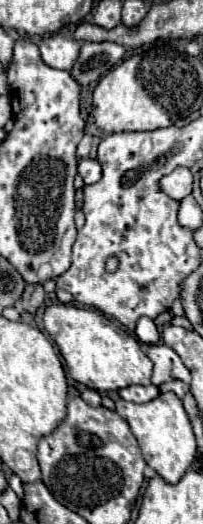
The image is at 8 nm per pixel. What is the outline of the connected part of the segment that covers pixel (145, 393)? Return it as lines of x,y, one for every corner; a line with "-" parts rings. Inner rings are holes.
149,384
149,386
127,386
127,388
123,388
119,392
119,396
123,400
129,400
129,402
149,402
155,396
159,396
159,388
155,384

